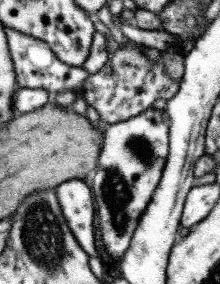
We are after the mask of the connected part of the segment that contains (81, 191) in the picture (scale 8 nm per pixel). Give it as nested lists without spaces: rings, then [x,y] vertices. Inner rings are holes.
[[[70,179],[60,183],[55,187],[55,193],[58,196],[58,202],[63,212],[63,217],[79,242],[79,245],[91,256],[99,257],[99,247],[95,246],[96,224],[93,223],[96,214],[96,202],[92,194],[92,189],[81,179]]]

